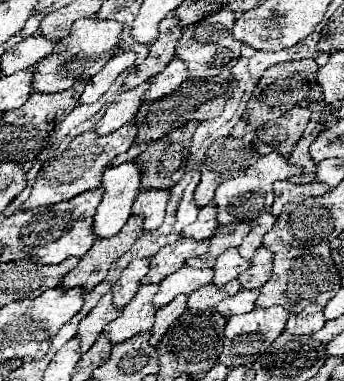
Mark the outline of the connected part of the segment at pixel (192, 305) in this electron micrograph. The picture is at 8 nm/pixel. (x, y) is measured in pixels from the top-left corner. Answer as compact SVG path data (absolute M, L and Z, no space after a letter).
M208 284L188 296L188 308L194 312L204 312L204 310L216 306L224 296L228 296L228 294L222 294L220 288L216 288L214 284Z

